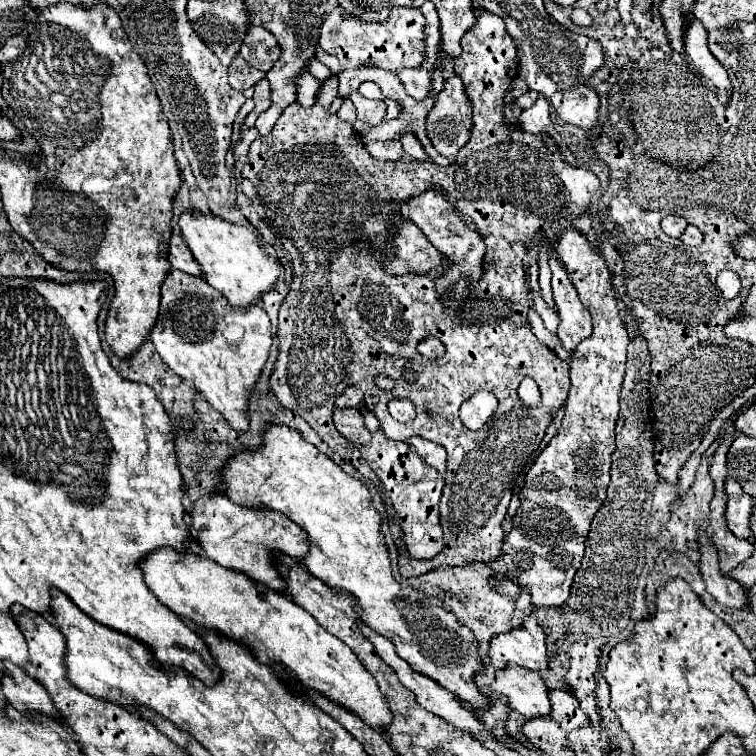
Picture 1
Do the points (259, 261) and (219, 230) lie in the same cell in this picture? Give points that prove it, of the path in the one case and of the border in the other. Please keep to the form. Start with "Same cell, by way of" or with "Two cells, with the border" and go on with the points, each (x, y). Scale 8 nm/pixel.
Same cell, by way of (223, 231)

